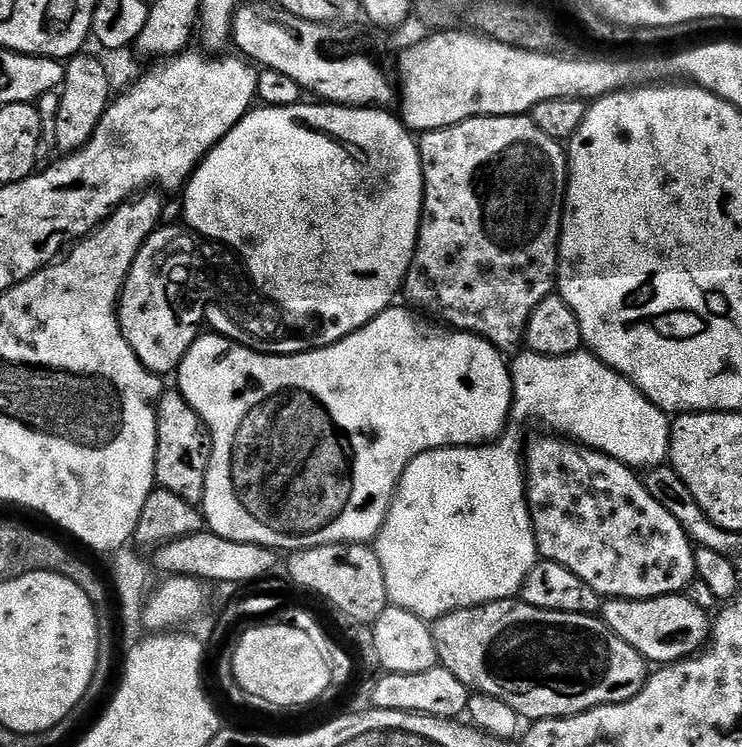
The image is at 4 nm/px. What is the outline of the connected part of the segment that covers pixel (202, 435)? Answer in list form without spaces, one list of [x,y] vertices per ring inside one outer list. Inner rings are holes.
[[[179,390],[171,391],[161,391],[160,400],[156,403],[156,482],[159,487],[178,494],[178,498],[200,506],[204,502],[212,442],[205,424],[190,402],[182,398]]]

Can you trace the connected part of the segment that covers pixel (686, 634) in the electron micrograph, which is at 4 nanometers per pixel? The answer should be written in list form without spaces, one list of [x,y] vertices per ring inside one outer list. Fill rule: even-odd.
[[[672,593],[657,599],[607,599],[602,608],[605,627],[638,650],[649,663],[675,663],[701,651],[711,635],[711,621],[708,622],[703,610],[687,596]]]

